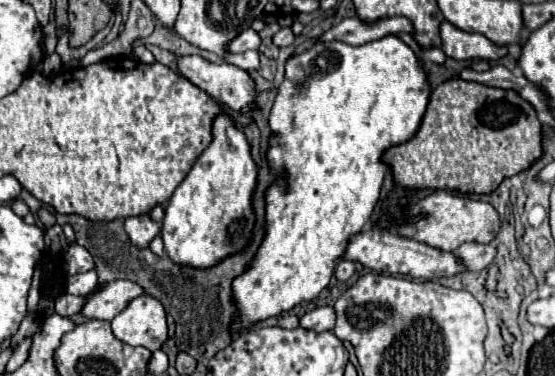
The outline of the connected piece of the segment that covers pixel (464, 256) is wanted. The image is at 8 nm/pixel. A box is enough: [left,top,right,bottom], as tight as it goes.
[454,242,496,272]

